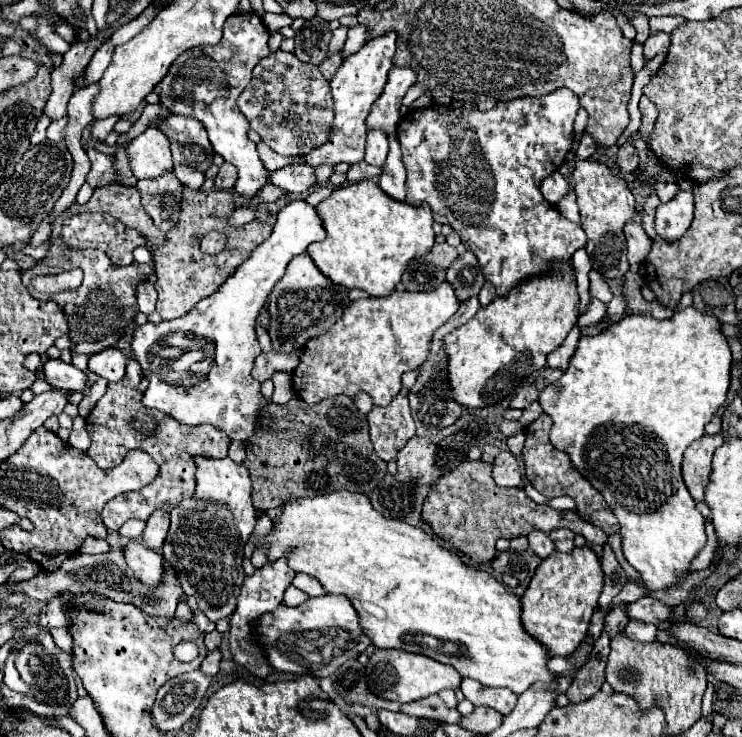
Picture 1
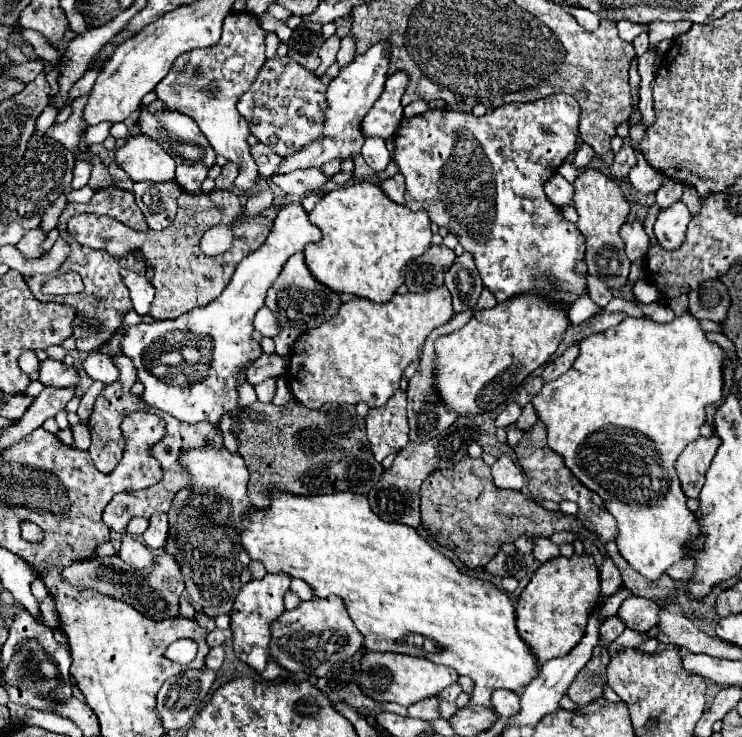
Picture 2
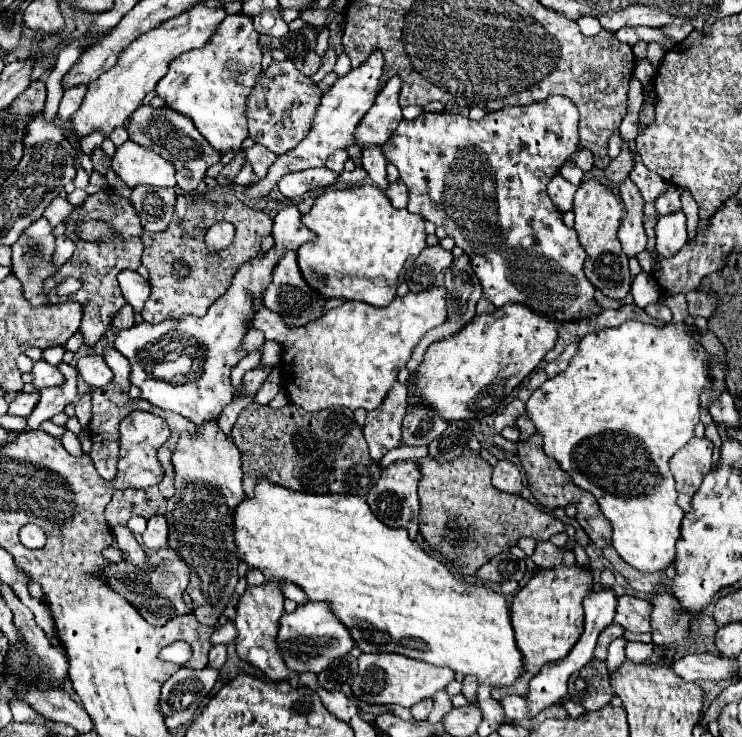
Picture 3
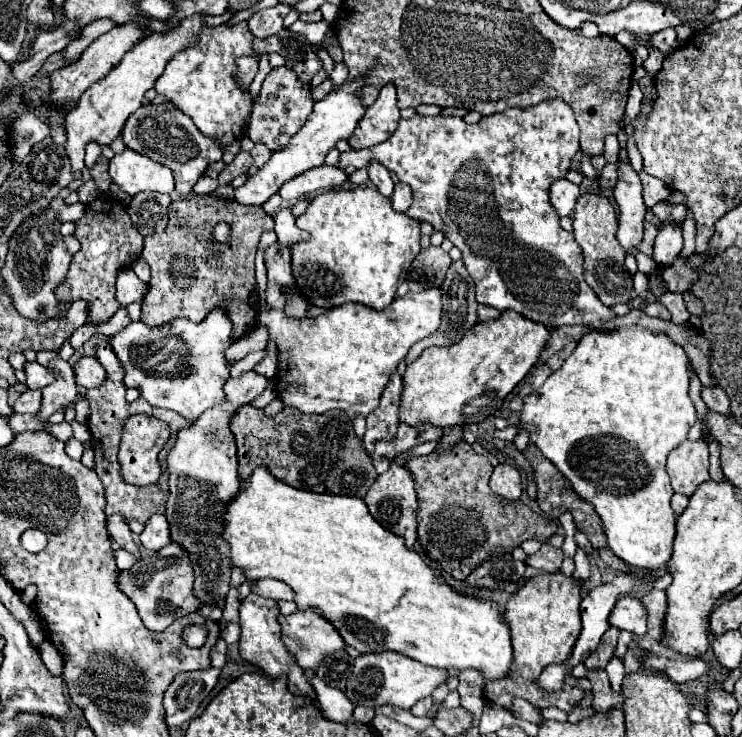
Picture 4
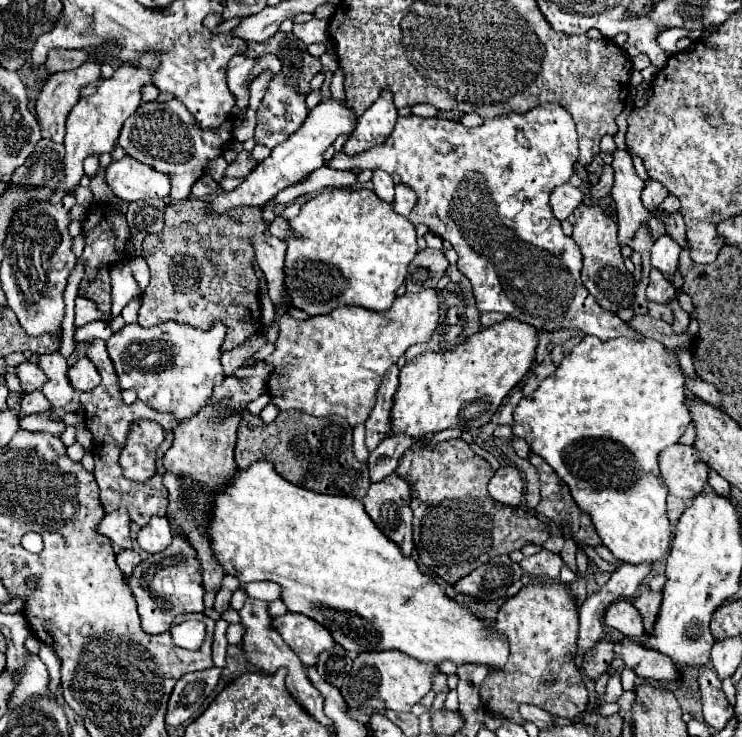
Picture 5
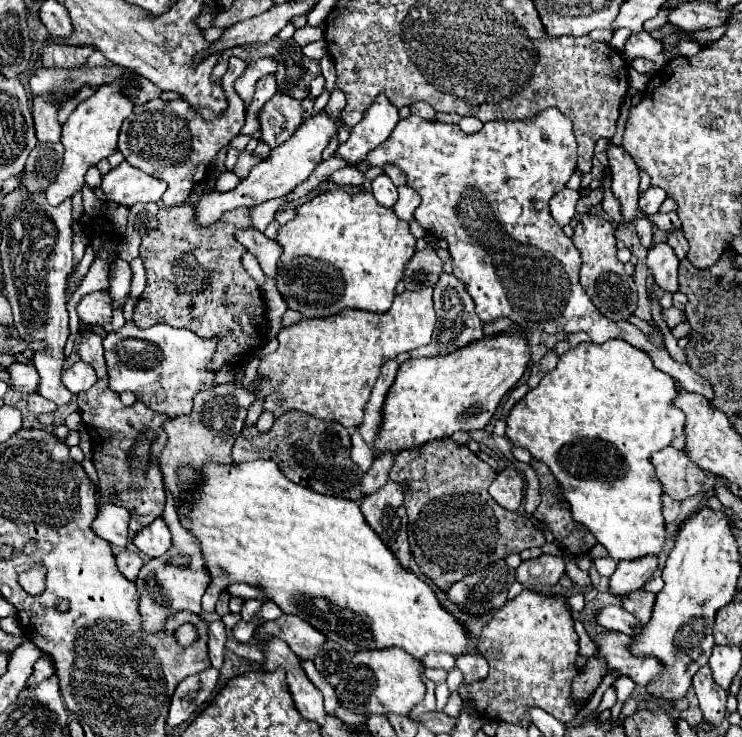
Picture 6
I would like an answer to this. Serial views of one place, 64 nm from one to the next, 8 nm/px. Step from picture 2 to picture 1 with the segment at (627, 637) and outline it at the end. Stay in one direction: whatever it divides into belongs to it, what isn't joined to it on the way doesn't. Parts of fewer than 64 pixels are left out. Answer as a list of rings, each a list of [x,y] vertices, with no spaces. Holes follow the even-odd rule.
[[[628,622],[624,634],[636,642],[652,642],[652,638],[656,636],[656,626],[642,624],[642,622]]]

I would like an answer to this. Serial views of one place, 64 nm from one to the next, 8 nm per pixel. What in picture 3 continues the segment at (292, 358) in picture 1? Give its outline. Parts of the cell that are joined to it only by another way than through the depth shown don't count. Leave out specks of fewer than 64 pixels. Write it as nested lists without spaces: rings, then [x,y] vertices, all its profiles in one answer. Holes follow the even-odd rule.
[[[254,368],[254,370],[246,372],[244,378],[242,378],[242,392],[256,396],[256,392],[260,390],[260,386],[264,384],[266,378],[268,378],[268,372],[260,370],[260,368]]]

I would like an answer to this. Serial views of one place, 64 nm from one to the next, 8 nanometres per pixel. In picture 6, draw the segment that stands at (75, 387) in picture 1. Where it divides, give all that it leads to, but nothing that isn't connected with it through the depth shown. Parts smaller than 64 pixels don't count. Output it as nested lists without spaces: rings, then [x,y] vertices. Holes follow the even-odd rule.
[[[14,362],[12,366],[6,368],[6,372],[10,374],[10,388],[14,392],[20,392],[22,396],[32,394],[40,382],[40,376],[32,364]]]

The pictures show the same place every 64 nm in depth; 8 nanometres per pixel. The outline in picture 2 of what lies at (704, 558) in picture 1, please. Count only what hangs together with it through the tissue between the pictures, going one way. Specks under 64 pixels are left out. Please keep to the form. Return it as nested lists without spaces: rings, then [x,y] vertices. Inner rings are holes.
[[[684,558],[680,564],[674,564],[672,568],[668,568],[666,574],[670,578],[674,578],[674,580],[688,580],[688,576],[692,574],[692,570],[694,570],[694,560]]]

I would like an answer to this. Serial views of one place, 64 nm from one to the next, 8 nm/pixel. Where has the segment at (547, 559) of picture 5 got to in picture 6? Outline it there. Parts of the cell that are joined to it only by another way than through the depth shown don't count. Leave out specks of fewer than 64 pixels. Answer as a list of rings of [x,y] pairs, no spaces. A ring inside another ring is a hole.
[[[542,554],[540,558],[522,562],[516,570],[516,580],[530,590],[540,590],[544,586],[558,584],[564,574],[564,558]]]

